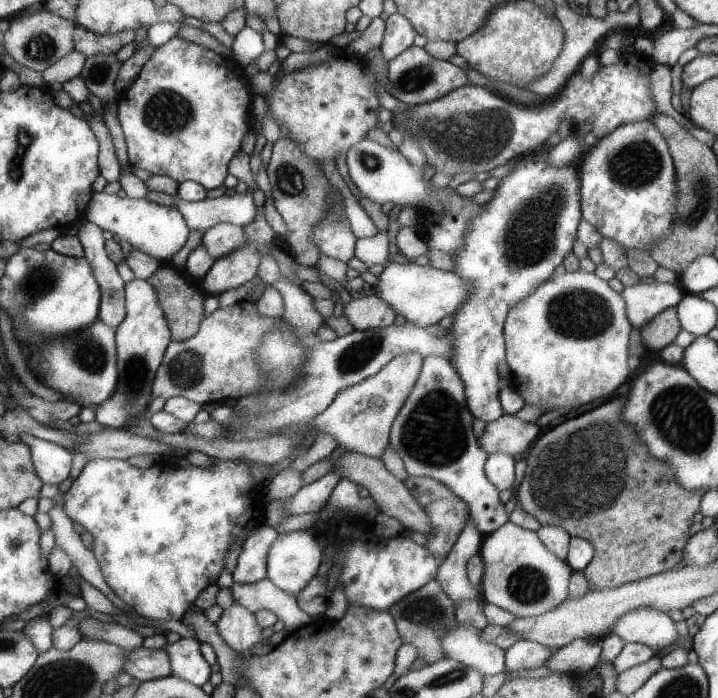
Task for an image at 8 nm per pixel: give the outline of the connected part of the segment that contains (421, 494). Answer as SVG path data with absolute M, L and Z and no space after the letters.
M408 476L405 480L406 486L409 487L410 493L418 500L418 504L422 508L426 508L426 512L430 516L432 522L432 530L426 534L427 549L434 557L446 557L451 549L454 547L456 540L462 533L462 528L468 522L469 514L468 504L454 494L454 490L450 490L450 486L444 486L442 482L436 482L434 478L427 478L426 476Z

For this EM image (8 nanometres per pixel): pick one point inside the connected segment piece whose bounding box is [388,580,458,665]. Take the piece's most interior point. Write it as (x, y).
(423, 618)

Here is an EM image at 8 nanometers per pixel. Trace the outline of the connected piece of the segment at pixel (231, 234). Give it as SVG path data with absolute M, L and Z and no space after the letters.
M229 223L212 226L206 230L202 238L202 246L208 250L208 254L214 260L228 256L230 252L246 246L246 242L248 242L248 234L244 232L244 228Z

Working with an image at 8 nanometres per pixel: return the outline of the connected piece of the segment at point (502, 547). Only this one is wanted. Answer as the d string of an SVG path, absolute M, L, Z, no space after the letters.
M508 521L502 530L483 537L480 555L483 561L482 600L512 612L516 619L538 617L559 608L570 596L569 584L574 571L541 542L537 532Z

